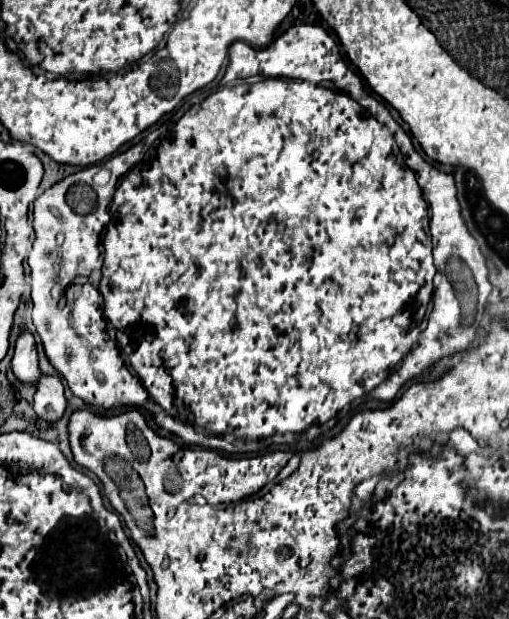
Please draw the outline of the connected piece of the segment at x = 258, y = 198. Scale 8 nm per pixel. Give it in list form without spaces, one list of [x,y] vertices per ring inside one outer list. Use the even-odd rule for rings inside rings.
[[[316,25],[290,27],[290,29],[284,31],[278,39],[274,39],[268,47],[262,47],[262,49],[252,49],[252,45],[246,45],[246,43],[242,43],[242,41],[236,41],[236,43],[232,43],[232,45],[228,47],[228,57],[230,57],[230,63],[228,63],[228,69],[226,69],[226,73],[224,73],[224,77],[222,77],[222,81],[220,81],[222,85],[228,85],[228,83],[234,83],[234,81],[238,81],[238,79],[246,79],[246,77],[252,77],[252,75],[268,77],[268,79],[262,79],[262,81],[258,81],[258,83],[240,83],[240,85],[222,87],[222,89],[214,91],[214,93],[208,95],[202,103],[192,105],[174,125],[170,125],[169,127],[166,123],[166,131],[154,141],[154,145],[146,151],[146,155],[144,155],[144,145],[142,145],[142,143],[136,143],[134,147],[126,149],[124,153],[114,155],[112,159],[108,159],[108,161],[104,161],[104,163],[100,163],[100,165],[84,167],[84,169],[80,169],[80,171],[76,171],[76,173],[64,177],[62,181],[58,181],[58,183],[52,185],[50,189],[46,189],[46,191],[36,199],[36,203],[34,203],[34,231],[36,231],[36,239],[34,239],[34,247],[32,247],[30,252],[30,259],[28,259],[31,269],[30,283],[32,284],[32,321],[35,325],[36,333],[40,335],[40,341],[42,341],[42,345],[44,345],[44,353],[46,353],[48,361],[50,361],[52,367],[68,381],[68,387],[72,389],[72,393],[74,393],[76,397],[80,397],[88,407],[94,407],[94,409],[114,409],[114,407],[120,407],[120,405],[126,405],[126,407],[142,407],[142,409],[146,409],[146,411],[154,417],[154,421],[156,421],[158,427],[170,427],[170,419],[166,419],[166,413],[168,413],[168,415],[174,417],[176,421],[190,423],[190,425],[194,425],[194,427],[198,425],[204,433],[210,433],[210,435],[204,435],[202,431],[196,433],[194,429],[184,427],[184,439],[186,439],[188,445],[204,445],[204,447],[208,447],[208,445],[216,443],[216,439],[220,439],[220,435],[222,435],[222,437],[232,437],[232,439],[244,439],[244,441],[264,441],[264,439],[268,439],[270,435],[286,435],[286,433],[302,433],[302,431],[306,431],[302,434],[302,439],[312,443],[320,437],[322,433],[326,432],[330,426],[333,428],[338,423],[339,418],[336,413],[338,413],[340,409],[344,409],[350,401],[354,401],[354,399],[358,399],[358,397],[364,397],[366,393],[369,393],[368,398],[372,400],[374,398],[375,400],[393,401],[396,397],[396,393],[398,393],[408,381],[412,381],[412,379],[424,375],[426,371],[430,371],[430,369],[434,367],[434,363],[438,363],[440,359],[452,357],[454,353],[464,351],[464,349],[472,343],[472,339],[474,339],[474,333],[476,333],[476,329],[478,329],[478,321],[480,321],[480,317],[484,315],[484,309],[486,309],[486,305],[488,305],[488,297],[490,297],[490,293],[492,293],[492,283],[488,281],[487,266],[490,265],[488,265],[488,259],[484,259],[482,251],[478,249],[476,239],[468,233],[468,227],[464,225],[464,221],[462,221],[462,217],[460,217],[460,205],[458,205],[458,201],[456,201],[454,177],[452,177],[450,173],[442,173],[442,171],[438,171],[438,169],[434,169],[434,167],[432,167],[432,175],[430,175],[430,167],[428,167],[428,171],[424,171],[424,173],[414,173],[414,171],[406,165],[404,155],[400,153],[400,149],[398,149],[398,145],[396,145],[396,141],[394,141],[394,137],[396,137],[398,133],[392,131],[394,125],[398,125],[398,123],[394,121],[394,117],[390,115],[390,111],[388,111],[374,95],[370,95],[370,93],[364,89],[362,79],[360,79],[356,73],[348,71],[348,67],[346,67],[346,63],[344,63],[344,59],[342,59],[342,55],[340,55],[338,43],[336,43],[335,39],[326,29],[316,27]],[[272,77],[288,77],[288,79],[304,79],[304,81],[284,81],[284,79],[272,79]],[[322,81],[332,81],[332,83],[336,85],[336,89],[340,89],[340,91],[326,89],[326,87],[322,87],[322,85],[312,85],[312,83],[322,83]],[[100,167],[104,167],[104,169],[108,169],[108,171],[112,173],[112,175],[110,175],[110,181],[108,181],[104,187],[96,187],[96,185],[92,183],[92,177],[98,173]],[[104,227],[106,227],[106,233],[104,233],[104,241],[102,241],[102,245],[104,245],[104,267],[102,267],[102,279],[100,279],[100,293],[102,293],[102,295],[100,295],[100,293],[98,293],[99,279],[94,283],[85,282],[84,285],[79,285],[80,287],[75,287],[74,280],[76,277],[91,276],[94,269],[98,269],[100,257],[102,257],[100,235],[102,235]],[[452,257],[458,257],[460,261],[464,261],[464,263],[470,267],[470,271],[472,271],[472,275],[474,275],[474,279],[476,279],[476,285],[478,285],[478,317],[476,317],[476,325],[472,325],[470,329],[460,329],[460,305],[458,305],[458,299],[456,299],[456,295],[454,295],[454,287],[450,285],[450,281],[448,281],[448,277],[446,277],[446,263],[448,263],[448,259],[452,259]],[[432,291],[434,291],[434,309],[432,309],[432,313],[430,313],[430,317],[428,317],[426,329],[422,331],[422,335],[420,335],[420,339],[418,339],[420,321],[422,321],[422,319],[426,317],[426,313],[428,313],[428,303],[432,301]],[[104,317],[106,317],[108,323],[116,329],[116,343],[110,341],[110,337],[108,337],[106,319],[104,319]],[[123,357],[126,357],[126,359],[130,361],[130,367],[134,369],[134,373],[138,375],[138,379],[140,379],[142,383],[138,383],[138,379],[136,379],[126,365],[124,365],[125,361]]]

